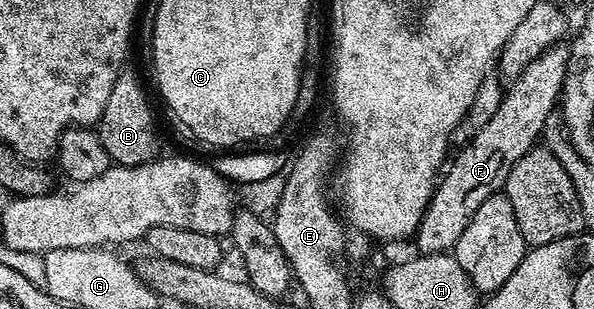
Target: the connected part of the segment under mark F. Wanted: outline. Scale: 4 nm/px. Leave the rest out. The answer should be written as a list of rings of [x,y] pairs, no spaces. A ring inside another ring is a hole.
[[[560,41],[545,49],[545,53],[537,56],[504,92],[501,105],[497,113],[493,113],[489,125],[483,126],[471,143],[458,148],[459,156],[450,160],[445,174],[436,182],[431,203],[414,233],[414,250],[418,254],[446,255],[454,252],[457,241],[461,241],[461,233],[465,233],[469,221],[473,221],[473,213],[477,213],[489,197],[506,188],[513,165],[517,165],[517,161],[521,161],[521,157],[540,142],[547,121],[560,102],[570,59],[571,48],[566,42]]]

